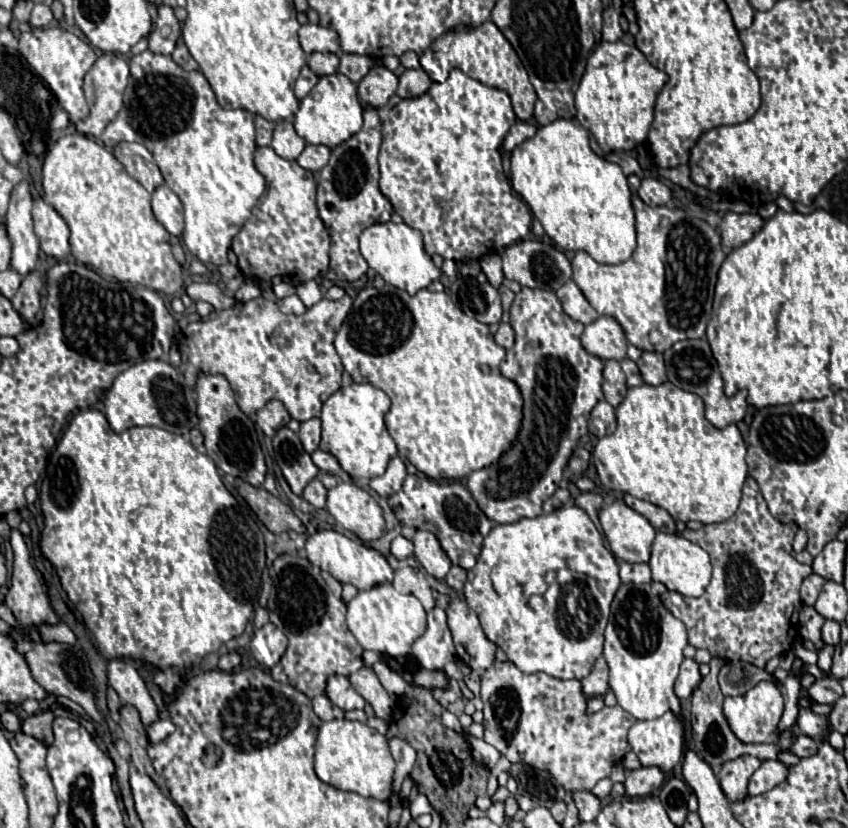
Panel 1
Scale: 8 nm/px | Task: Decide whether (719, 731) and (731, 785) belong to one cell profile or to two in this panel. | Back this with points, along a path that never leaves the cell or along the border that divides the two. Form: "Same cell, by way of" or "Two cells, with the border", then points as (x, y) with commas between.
Two cells, with the border (717, 770), (721, 768), (721, 766), (726, 761), (731, 761), (732, 759), (736, 759), (736, 757), (741, 757), (742, 755), (751, 755), (761, 760)

